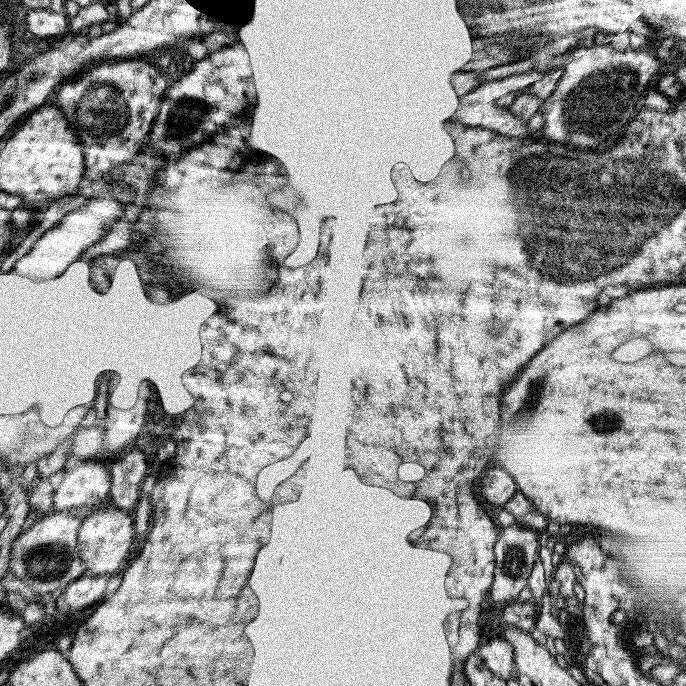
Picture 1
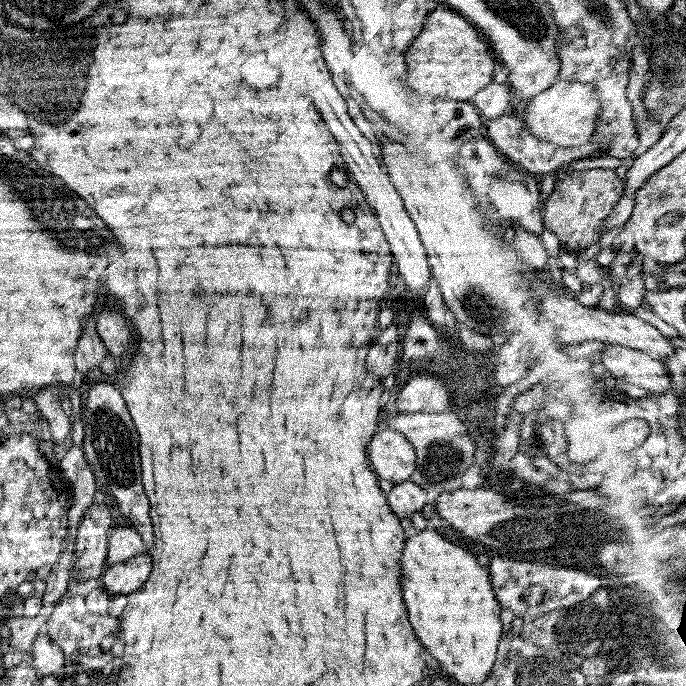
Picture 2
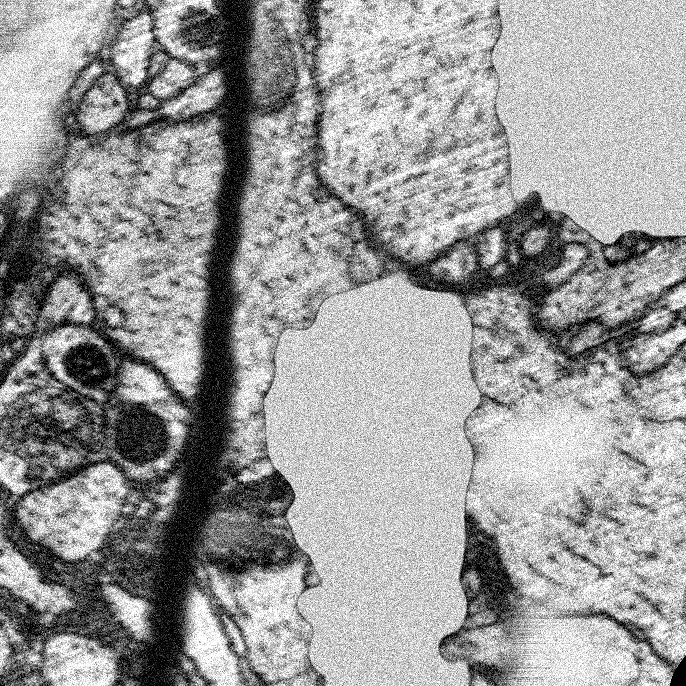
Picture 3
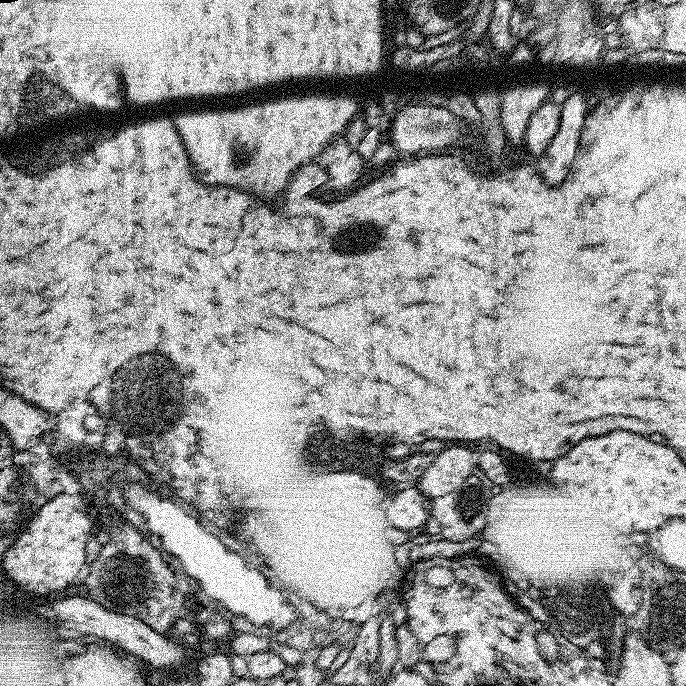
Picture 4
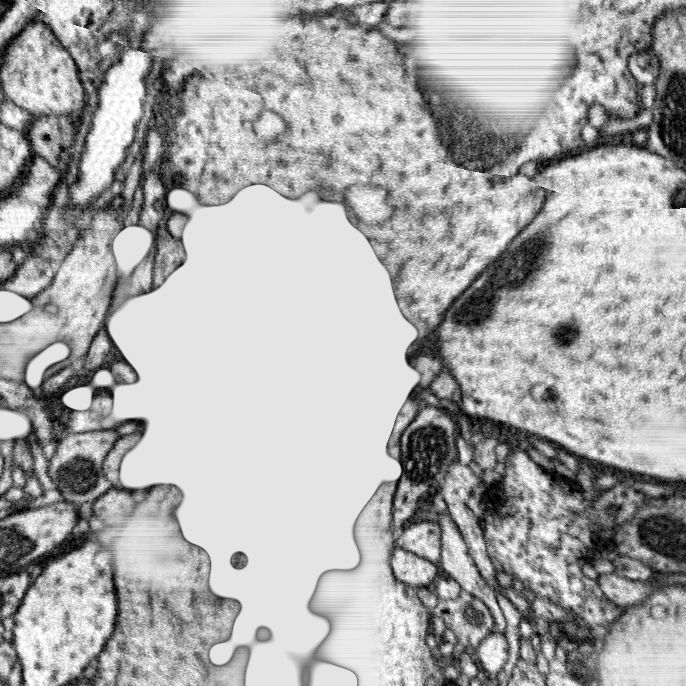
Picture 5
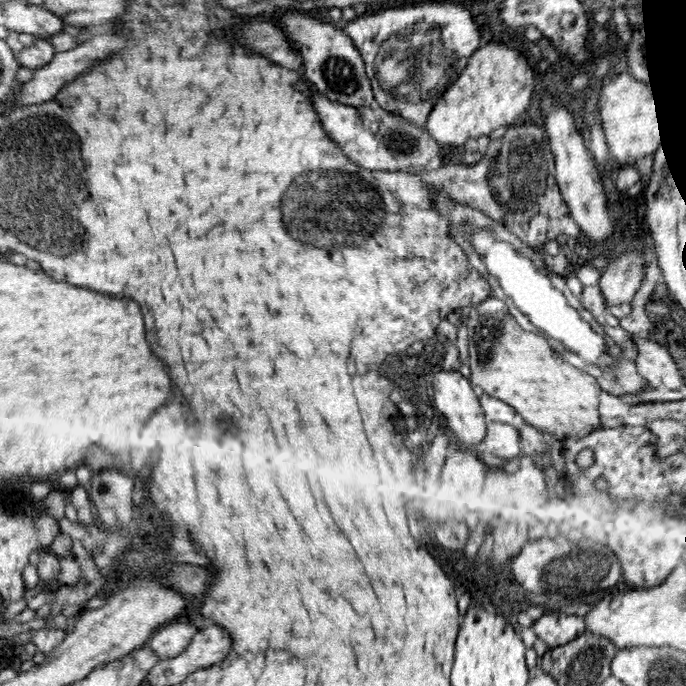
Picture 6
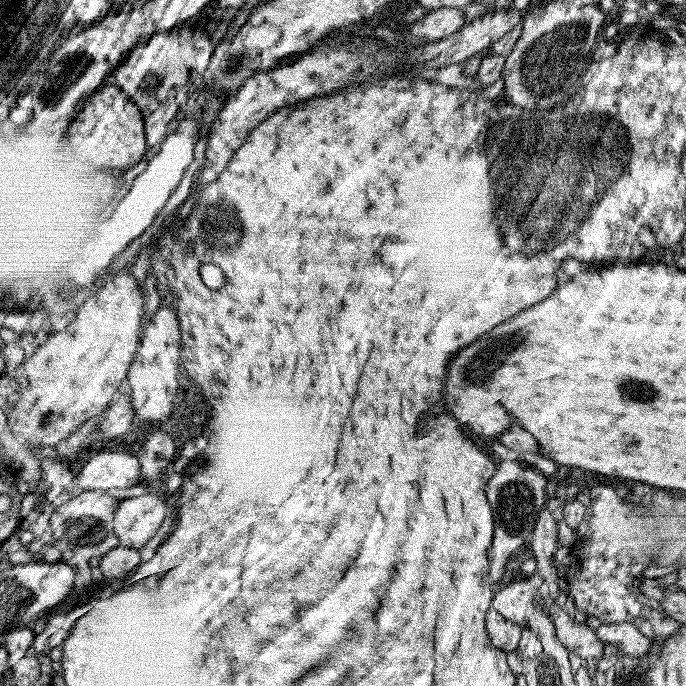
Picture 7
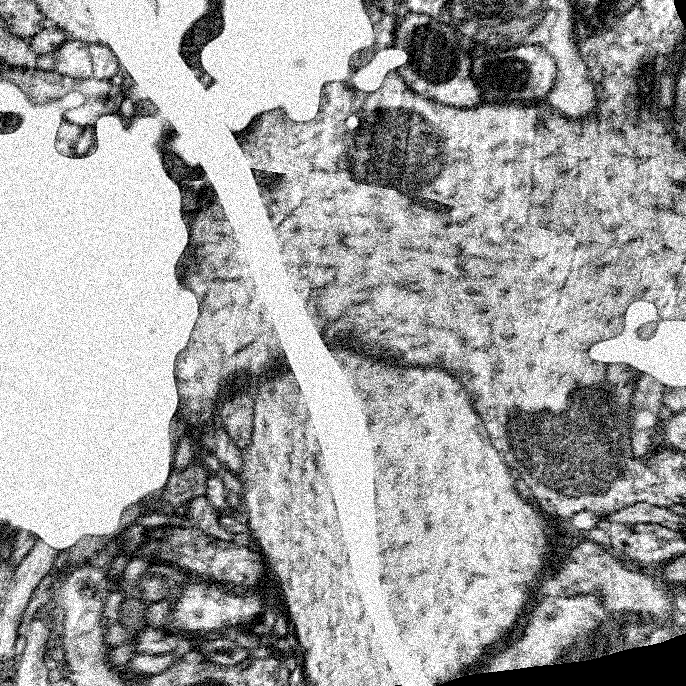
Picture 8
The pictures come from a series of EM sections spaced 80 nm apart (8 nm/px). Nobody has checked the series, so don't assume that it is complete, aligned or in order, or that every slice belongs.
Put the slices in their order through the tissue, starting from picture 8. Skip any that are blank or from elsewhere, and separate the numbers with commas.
8, 3, 6, 4, 1, 7, 5, 2

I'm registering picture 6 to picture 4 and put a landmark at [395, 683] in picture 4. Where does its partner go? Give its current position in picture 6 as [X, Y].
[685, 409]

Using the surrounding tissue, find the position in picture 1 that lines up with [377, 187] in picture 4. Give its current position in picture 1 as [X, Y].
[475, 520]

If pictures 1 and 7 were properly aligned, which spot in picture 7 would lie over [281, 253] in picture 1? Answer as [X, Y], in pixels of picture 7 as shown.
[261, 215]

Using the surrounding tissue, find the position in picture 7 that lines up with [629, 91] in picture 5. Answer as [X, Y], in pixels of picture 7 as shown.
[676, 201]

